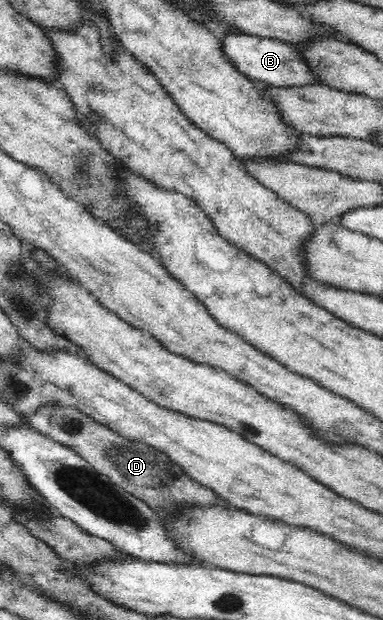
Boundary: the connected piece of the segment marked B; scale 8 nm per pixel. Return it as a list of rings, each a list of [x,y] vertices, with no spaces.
[[[224,31],[221,39],[221,53],[237,70],[253,81],[269,83],[275,87],[291,87],[291,85],[305,85],[305,83],[318,83],[309,70],[307,61],[304,61],[297,50],[288,42],[280,39],[249,35],[247,33]]]

